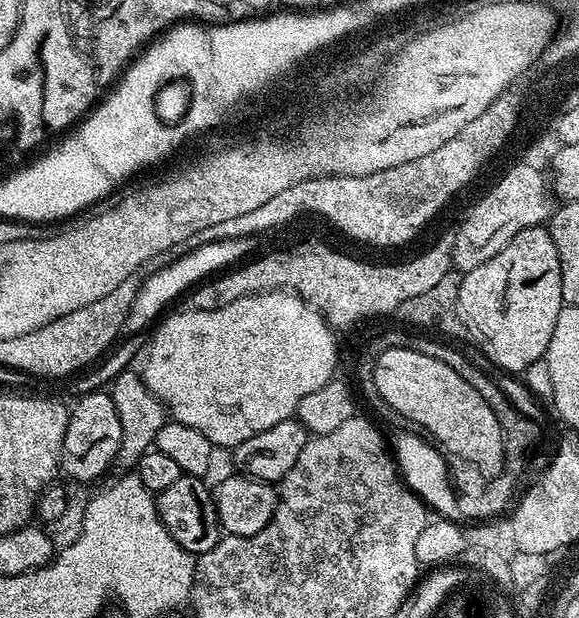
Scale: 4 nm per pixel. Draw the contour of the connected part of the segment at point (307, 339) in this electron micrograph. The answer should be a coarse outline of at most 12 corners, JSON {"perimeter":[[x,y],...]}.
{"perimeter":[[299,293],[181,309],[142,357],[213,447],[293,420],[337,334]]}

